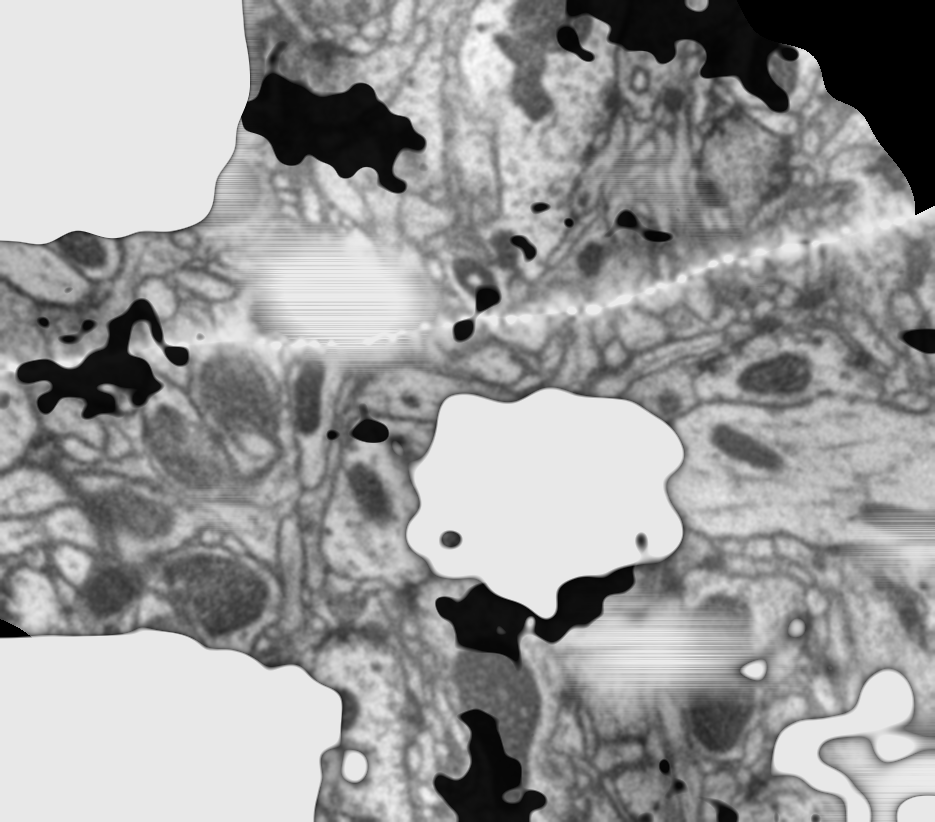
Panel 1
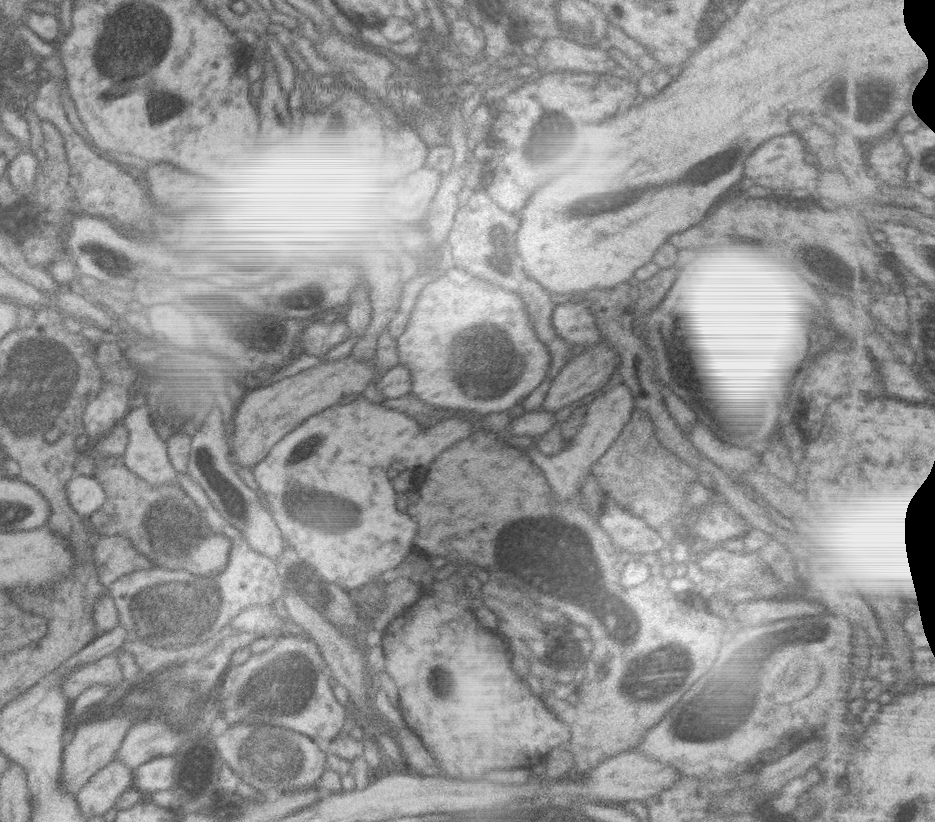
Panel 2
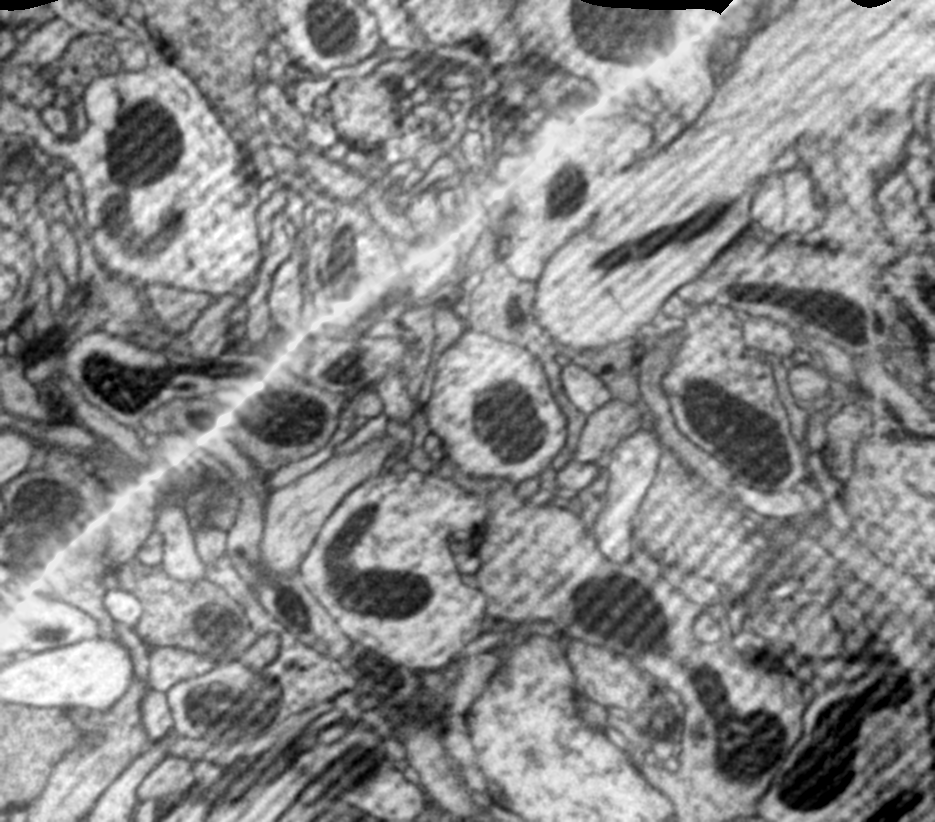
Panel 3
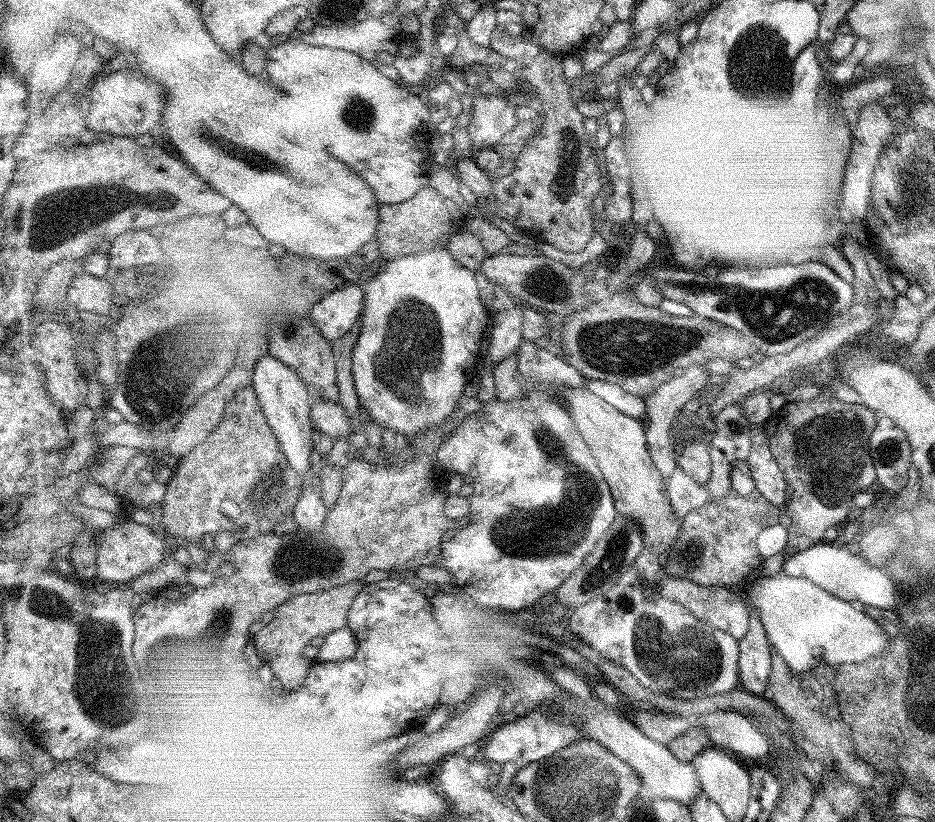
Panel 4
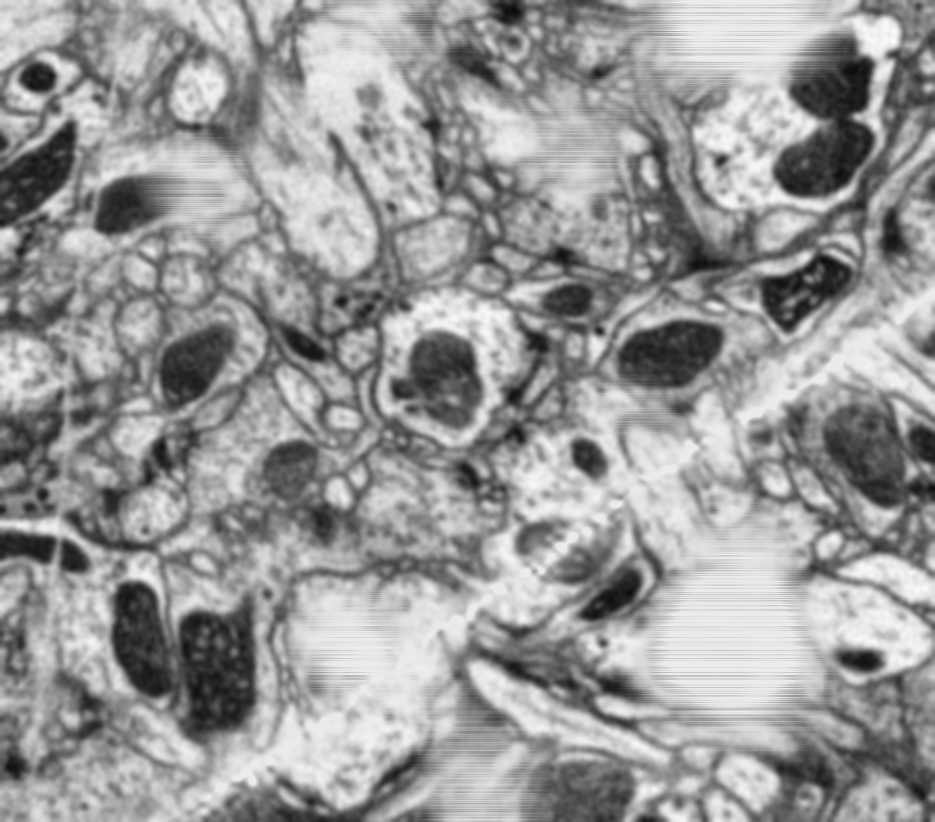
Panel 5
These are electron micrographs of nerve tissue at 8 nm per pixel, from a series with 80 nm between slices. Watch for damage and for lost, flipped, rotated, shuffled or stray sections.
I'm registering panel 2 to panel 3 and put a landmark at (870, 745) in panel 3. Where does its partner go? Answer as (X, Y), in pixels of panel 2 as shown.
(781, 676)

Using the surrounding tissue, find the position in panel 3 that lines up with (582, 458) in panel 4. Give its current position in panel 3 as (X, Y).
(331, 531)

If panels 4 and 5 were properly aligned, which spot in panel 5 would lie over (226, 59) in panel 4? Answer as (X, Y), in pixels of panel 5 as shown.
(265, 38)

